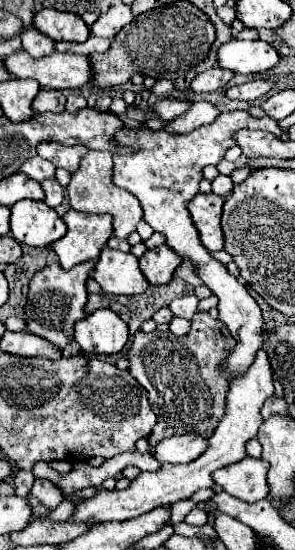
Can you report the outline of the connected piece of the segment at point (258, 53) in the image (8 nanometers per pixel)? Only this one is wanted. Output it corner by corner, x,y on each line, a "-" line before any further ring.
231,40
217,50
217,62
221,68
239,74
267,72
279,62
277,50
261,40

